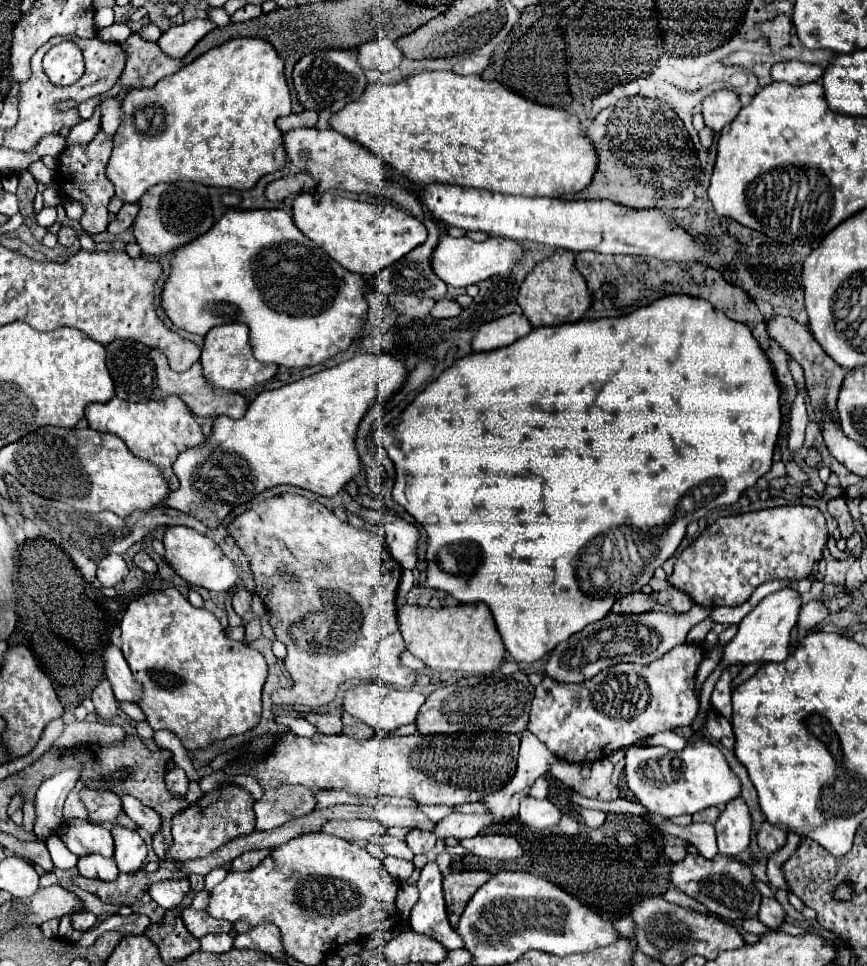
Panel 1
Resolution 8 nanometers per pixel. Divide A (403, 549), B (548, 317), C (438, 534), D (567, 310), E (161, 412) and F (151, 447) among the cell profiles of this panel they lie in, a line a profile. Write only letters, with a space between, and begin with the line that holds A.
A
B D
C
E F

